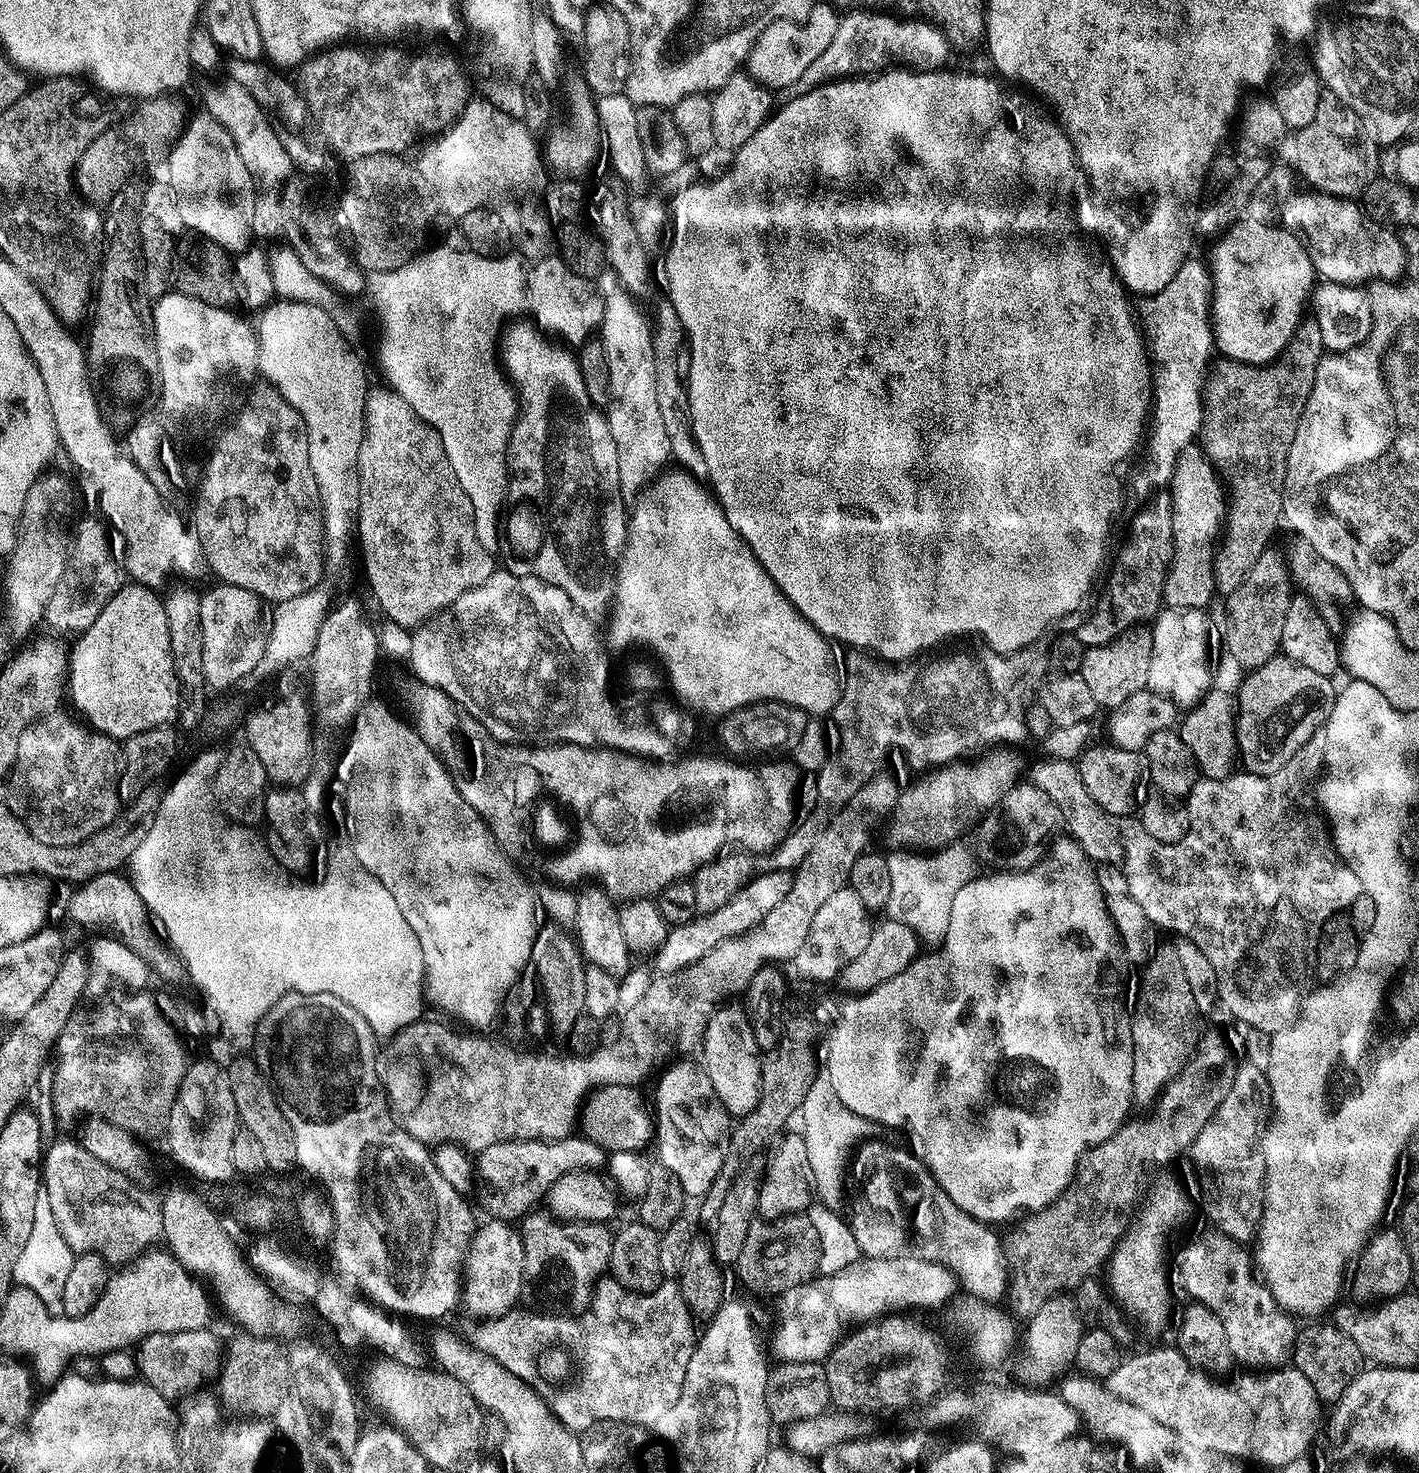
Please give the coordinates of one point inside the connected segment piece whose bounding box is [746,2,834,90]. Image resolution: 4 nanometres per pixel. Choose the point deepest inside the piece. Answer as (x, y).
(778, 57)

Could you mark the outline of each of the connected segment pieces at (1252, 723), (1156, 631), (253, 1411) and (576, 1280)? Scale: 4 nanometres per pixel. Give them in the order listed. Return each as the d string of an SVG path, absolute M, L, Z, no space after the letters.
M1283 654L1271 656L1262 666L1251 669L1248 676L1240 684L1240 693L1234 696L1234 744L1238 749L1238 760L1243 771L1253 772L1259 776L1274 774L1279 768L1287 769L1288 763L1300 752L1300 747L1321 731L1328 719L1332 704L1336 701L1336 692L1332 688L1333 681L1322 674L1314 674L1314 670L1306 670L1306 666L1294 664Z
M1169 607L1161 609L1160 612L1156 614L1150 628L1152 640L1149 663L1150 674L1148 675L1147 691L1153 692L1154 694L1158 694L1159 696L1169 696L1169 698L1172 699L1172 701L1176 703L1177 706L1196 705L1197 703L1199 703L1204 693L1209 691L1210 683L1208 684L1208 668L1206 665L1203 664L1206 660L1206 644L1208 642L1208 622L1204 615L1206 614L1201 609L1178 609Z
M239 1334L232 1340L232 1345L227 1345L226 1355L222 1360L222 1367L218 1373L220 1380L220 1396L223 1407L232 1412L241 1412L244 1416L266 1416L271 1417L273 1412L281 1405L282 1398L286 1397L287 1380L289 1376L289 1365L287 1364L287 1351L276 1340L267 1340L264 1334Z
M532 1210L528 1214L532 1220L524 1216L528 1222L528 1228L519 1225L518 1235L521 1242L528 1240L528 1246L525 1252L525 1268L523 1275L525 1277L533 1276L537 1282L549 1292L556 1300L561 1300L565 1304L565 1309L574 1310L584 1298L587 1297L588 1291L595 1289L596 1281L601 1279L609 1271L608 1258L612 1249L613 1229L608 1229L609 1225L604 1222L598 1222L594 1228L580 1228L576 1222L565 1222L547 1211Z

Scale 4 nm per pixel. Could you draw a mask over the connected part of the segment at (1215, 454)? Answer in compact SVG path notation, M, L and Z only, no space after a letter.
M1314 318L1301 323L1296 337L1288 343L1288 348L1276 361L1267 366L1239 364L1236 360L1221 359L1207 379L1203 391L1204 424L1198 437L1204 452L1212 459L1217 471L1224 477L1230 491L1230 509L1226 514L1225 542L1219 545L1214 560L1214 582L1217 593L1226 598L1242 586L1246 574L1254 567L1254 562L1273 543L1272 535L1276 527L1281 527L1284 515L1284 483L1286 466L1290 458L1290 446L1294 434L1298 434L1298 422L1304 413L1310 390L1314 390L1314 378L1318 374L1320 359L1326 355L1322 344L1321 331Z

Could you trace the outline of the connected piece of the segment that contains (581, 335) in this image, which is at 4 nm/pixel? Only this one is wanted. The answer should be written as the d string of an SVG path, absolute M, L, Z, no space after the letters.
M557 255L535 261L528 272L527 302L529 313L534 316L533 323L543 333L560 336L575 346L585 343L604 321L604 299L601 295L592 296L590 287L589 281L569 270Z

